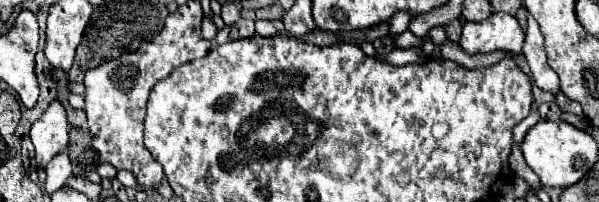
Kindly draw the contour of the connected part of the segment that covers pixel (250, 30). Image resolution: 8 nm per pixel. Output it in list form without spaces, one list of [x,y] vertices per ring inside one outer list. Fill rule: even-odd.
[[[240,18],[237,24],[232,26],[230,30],[230,40],[238,40],[238,38],[251,38],[255,34],[255,22],[252,20]]]

